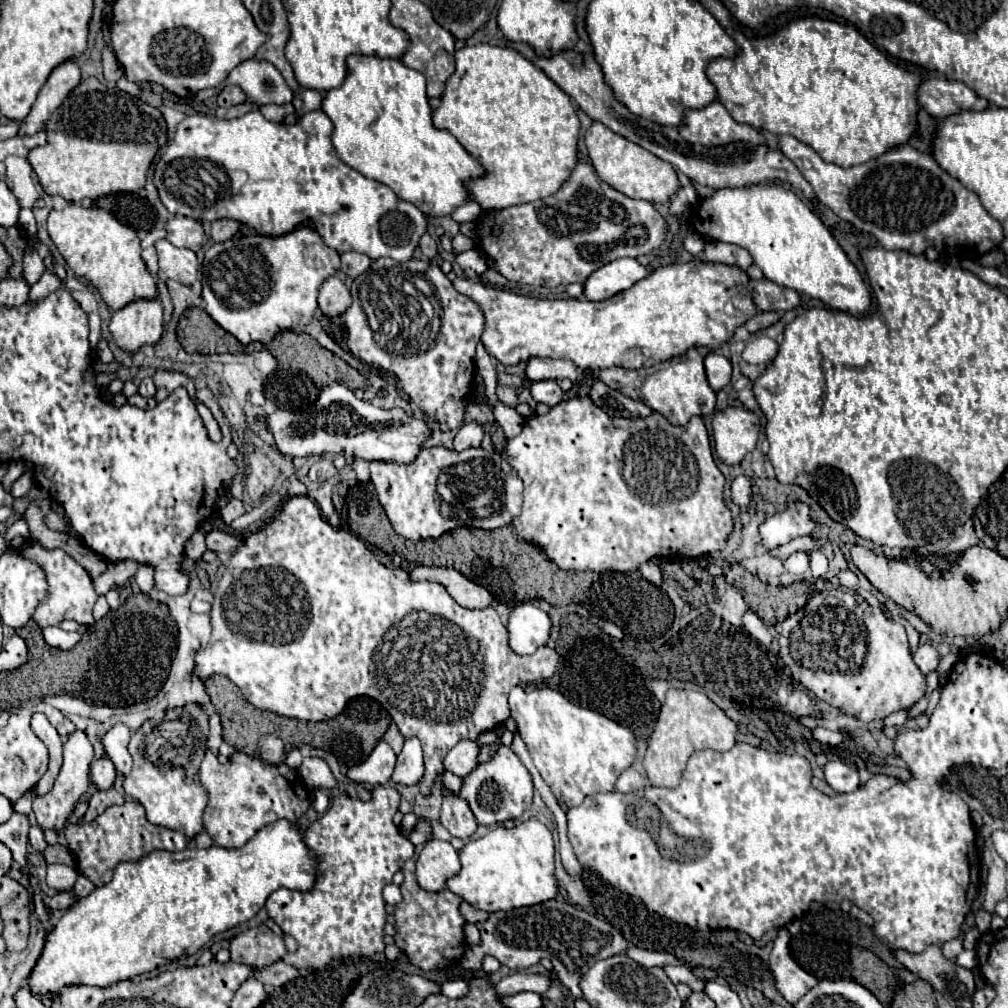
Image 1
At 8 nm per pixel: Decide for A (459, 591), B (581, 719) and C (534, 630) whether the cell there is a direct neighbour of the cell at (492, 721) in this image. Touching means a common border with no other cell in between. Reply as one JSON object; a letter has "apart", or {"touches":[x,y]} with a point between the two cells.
{"A":{"touches":[448,593]},"B":{"touches":[508,695]},"C":{"touches":[516,652]}}

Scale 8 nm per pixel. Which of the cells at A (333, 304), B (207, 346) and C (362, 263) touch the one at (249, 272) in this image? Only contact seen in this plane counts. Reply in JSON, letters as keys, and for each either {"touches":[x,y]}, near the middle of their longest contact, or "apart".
{"A":{"touches":[320,287]},"B":{"touches":[223,328]},"C":{"touches":[339,263]}}

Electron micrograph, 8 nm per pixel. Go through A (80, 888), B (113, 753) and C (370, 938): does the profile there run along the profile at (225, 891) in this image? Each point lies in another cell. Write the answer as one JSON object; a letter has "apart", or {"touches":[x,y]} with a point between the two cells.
{"A":{"touches":[85,896]},"B":"apart","C":{"touches":[299,890]}}

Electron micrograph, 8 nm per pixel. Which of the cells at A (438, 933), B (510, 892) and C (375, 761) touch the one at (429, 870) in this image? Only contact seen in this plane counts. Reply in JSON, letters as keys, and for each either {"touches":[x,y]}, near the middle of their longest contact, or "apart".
{"A":{"touches":[420,886]},"B":{"touches":[456,873]},"C":"apart"}

